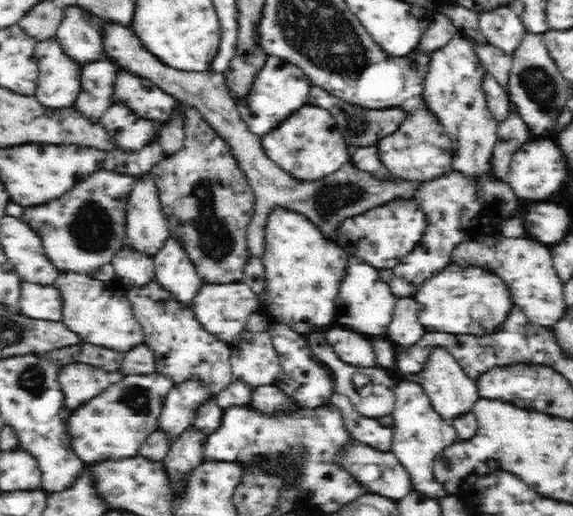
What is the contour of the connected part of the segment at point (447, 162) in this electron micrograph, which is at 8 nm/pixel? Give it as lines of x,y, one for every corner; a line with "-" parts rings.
424,102
408,111
406,121
394,133
378,141
378,153
389,173
420,183
438,179
440,175
452,170
450,138

